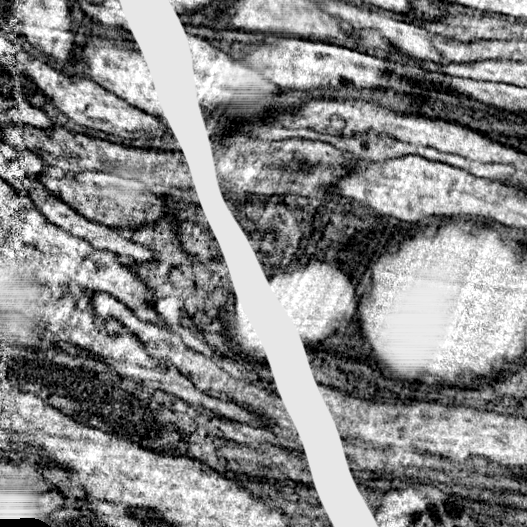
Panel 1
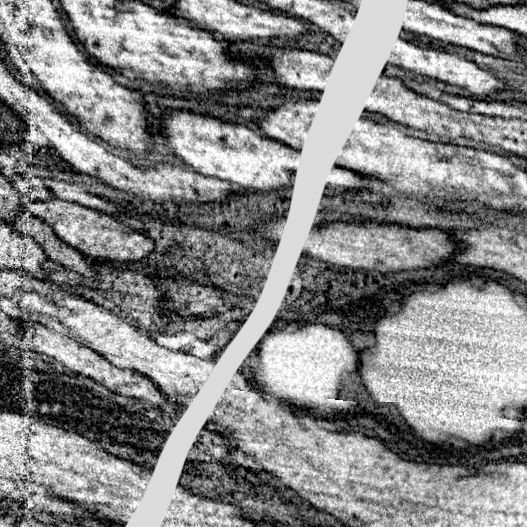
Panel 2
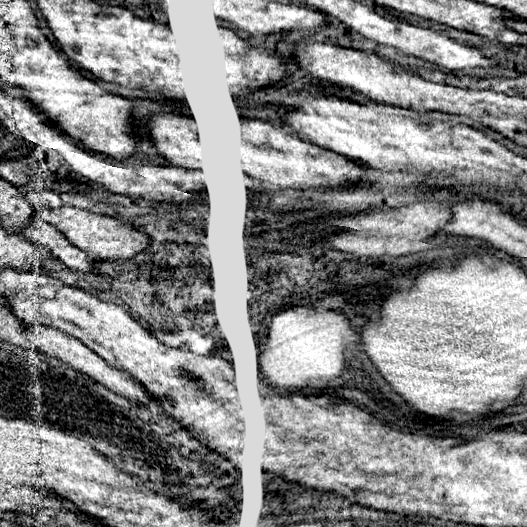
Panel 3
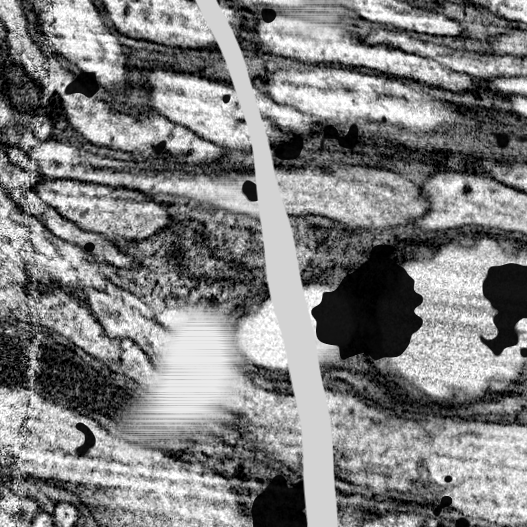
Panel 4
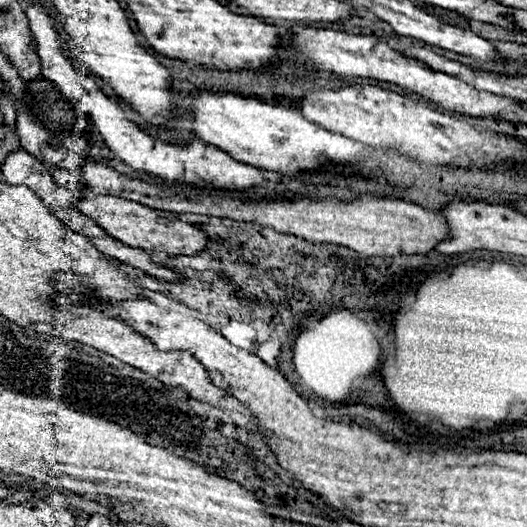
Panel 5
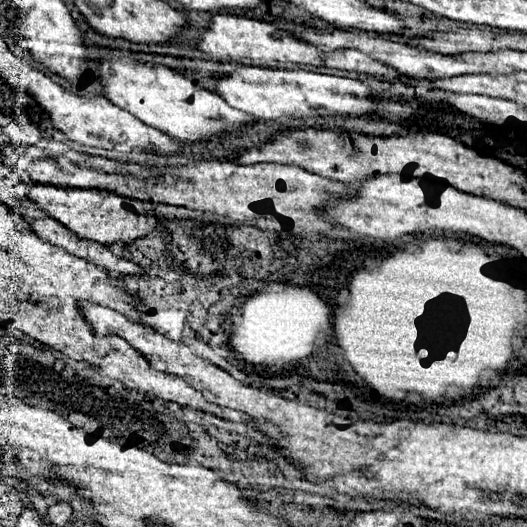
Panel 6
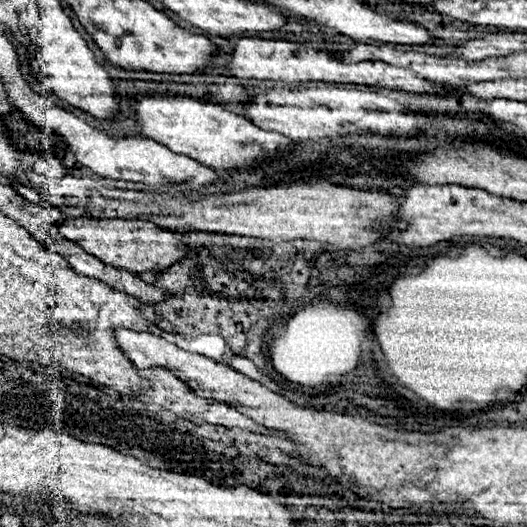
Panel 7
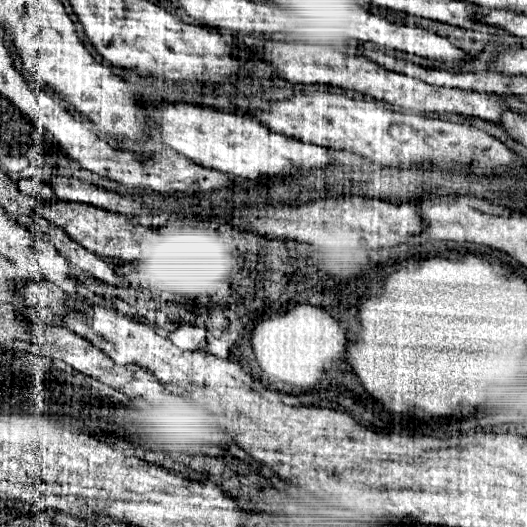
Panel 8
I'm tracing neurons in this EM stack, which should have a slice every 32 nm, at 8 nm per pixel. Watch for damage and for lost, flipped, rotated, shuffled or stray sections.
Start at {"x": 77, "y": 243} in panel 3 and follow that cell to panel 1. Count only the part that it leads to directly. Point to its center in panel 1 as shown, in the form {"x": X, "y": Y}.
{"x": 104, "y": 199}

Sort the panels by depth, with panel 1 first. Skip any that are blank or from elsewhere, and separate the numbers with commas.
1, 6, 7, 4, 5, 8, 2, 3

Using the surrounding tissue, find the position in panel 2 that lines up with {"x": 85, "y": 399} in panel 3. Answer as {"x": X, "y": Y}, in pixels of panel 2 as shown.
{"x": 79, "y": 396}

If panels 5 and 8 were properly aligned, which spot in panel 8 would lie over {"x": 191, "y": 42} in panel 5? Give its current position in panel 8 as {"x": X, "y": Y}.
{"x": 140, "y": 49}

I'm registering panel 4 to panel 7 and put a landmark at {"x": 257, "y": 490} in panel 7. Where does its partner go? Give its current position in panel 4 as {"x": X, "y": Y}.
{"x": 214, "y": 468}

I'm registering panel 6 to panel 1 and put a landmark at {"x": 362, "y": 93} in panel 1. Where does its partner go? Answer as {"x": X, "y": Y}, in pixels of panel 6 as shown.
{"x": 332, "y": 114}

